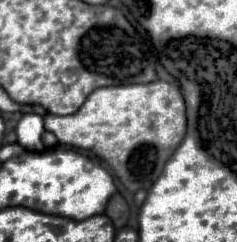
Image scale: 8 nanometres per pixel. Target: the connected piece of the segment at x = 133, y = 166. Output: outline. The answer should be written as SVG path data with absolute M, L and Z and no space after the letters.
M152 81L152 83L140 83L140 85L112 85L112 87L100 87L92 91L82 107L72 115L44 115L44 127L46 131L52 131L60 143L72 145L78 149L86 149L96 153L100 159L104 159L114 175L120 179L120 183L130 189L148 191L154 181L160 177L166 161L176 151L180 141L186 133L186 109L184 109L184 97L180 93L179 86L166 81Z

